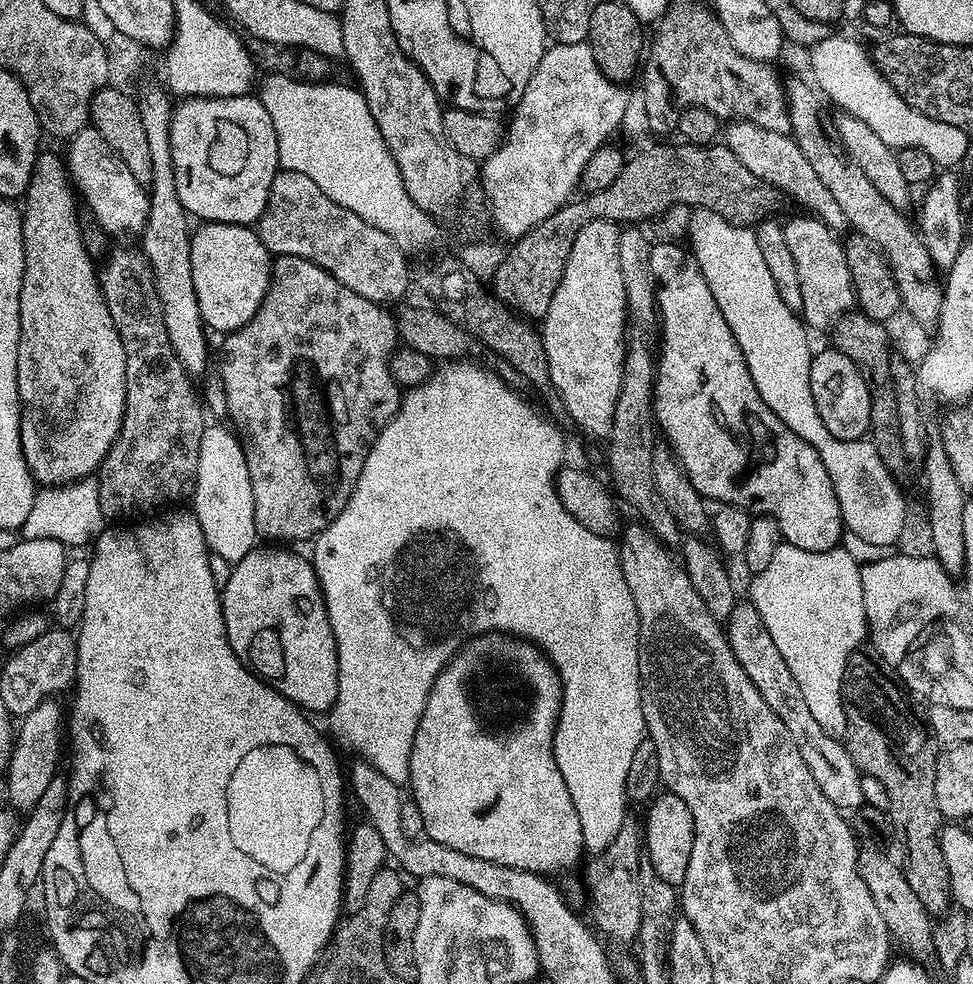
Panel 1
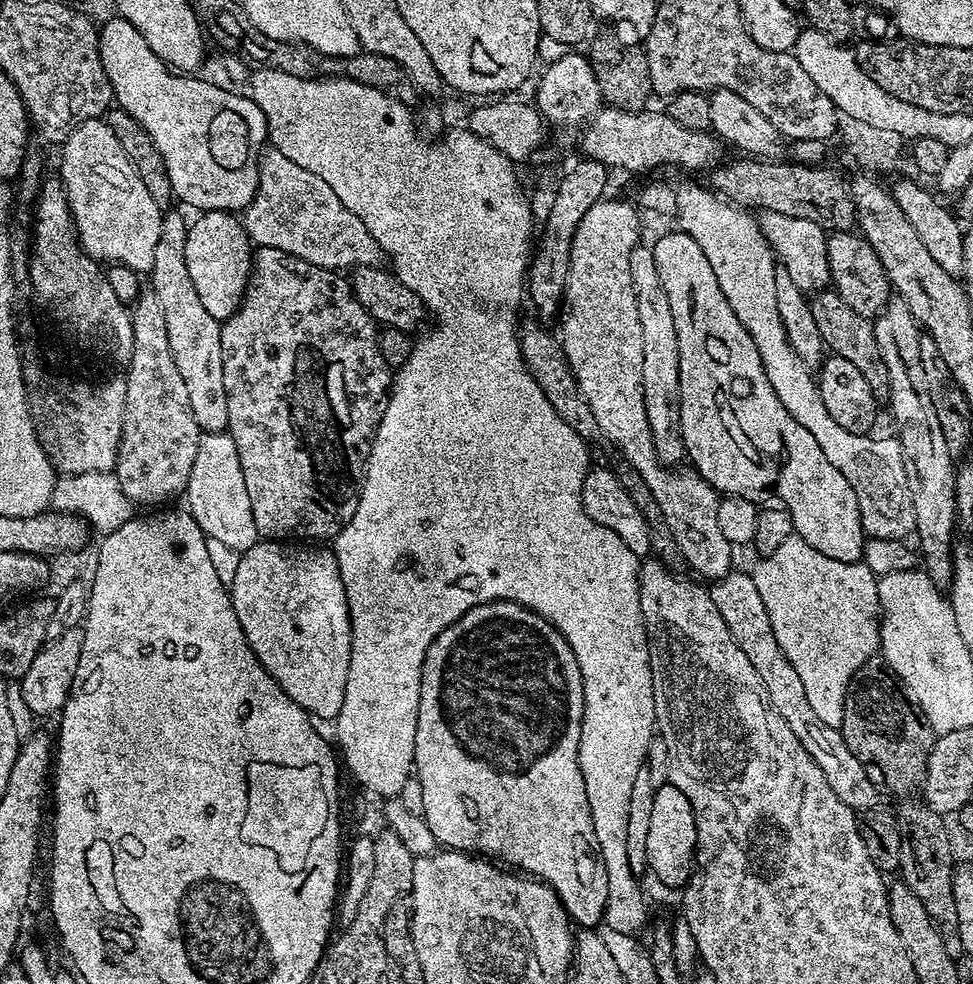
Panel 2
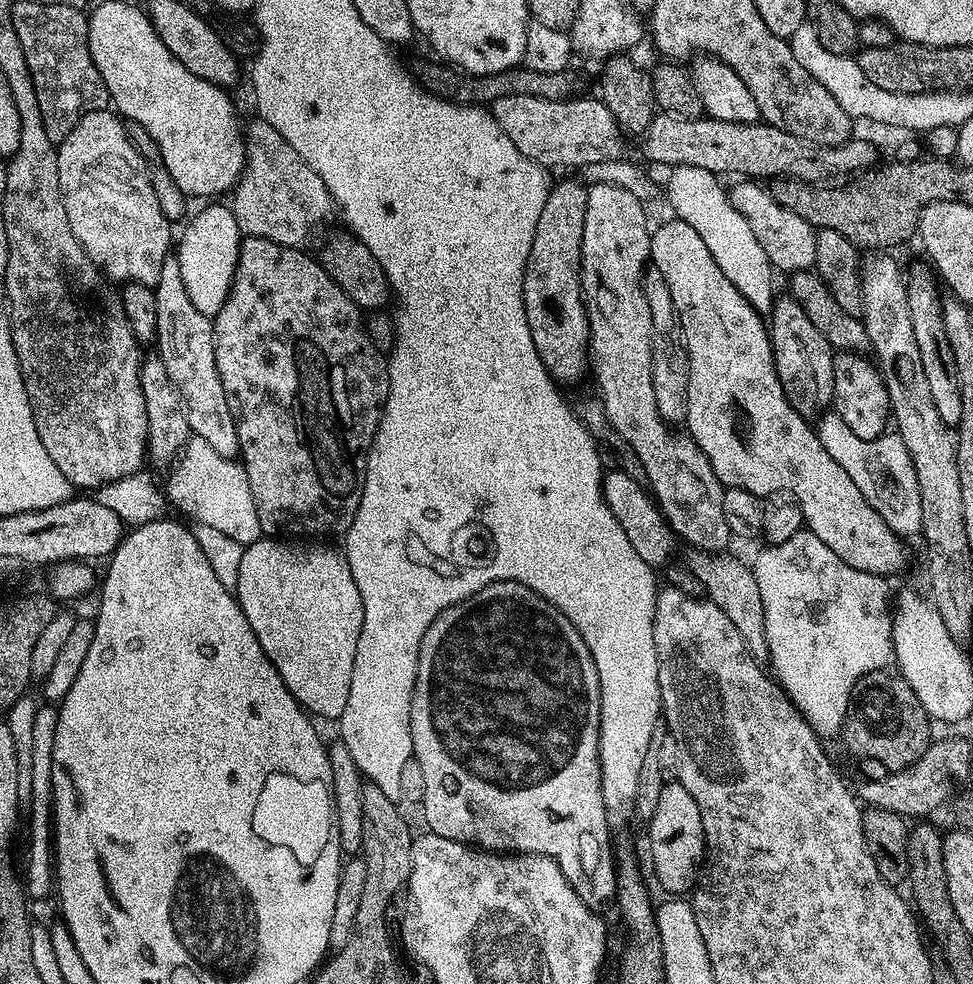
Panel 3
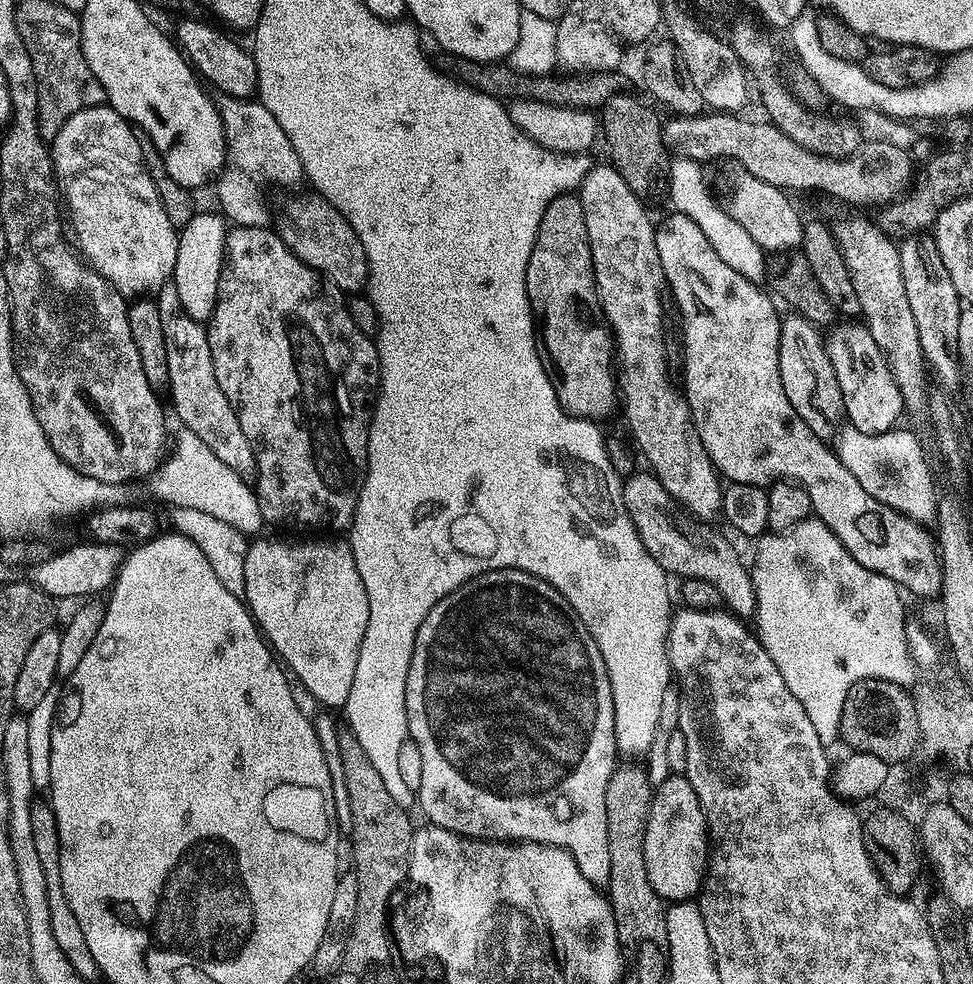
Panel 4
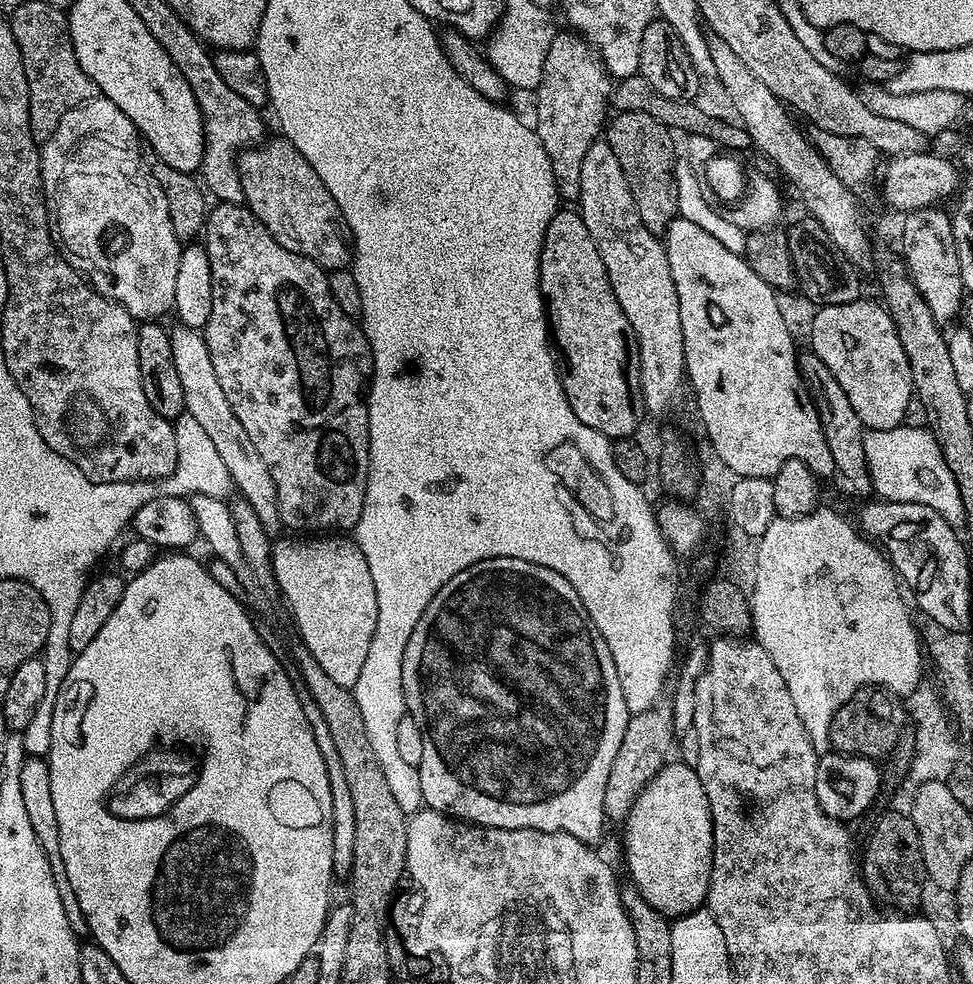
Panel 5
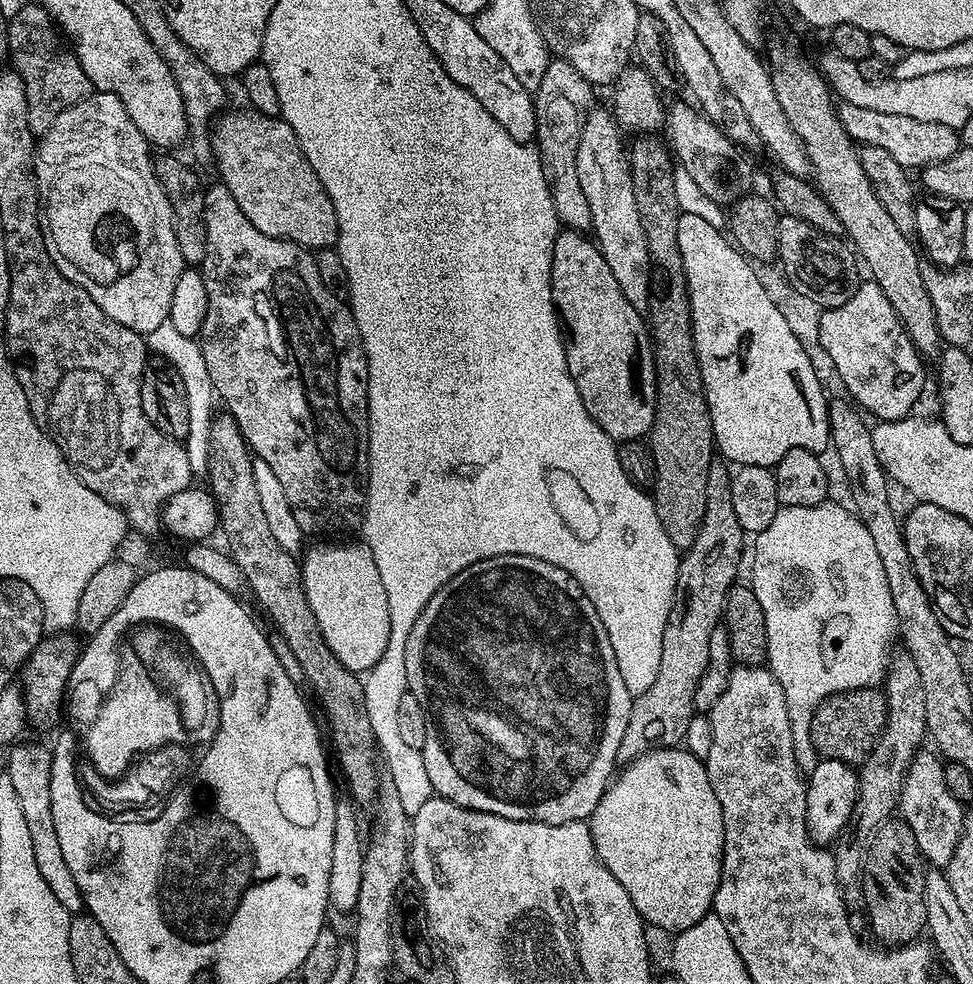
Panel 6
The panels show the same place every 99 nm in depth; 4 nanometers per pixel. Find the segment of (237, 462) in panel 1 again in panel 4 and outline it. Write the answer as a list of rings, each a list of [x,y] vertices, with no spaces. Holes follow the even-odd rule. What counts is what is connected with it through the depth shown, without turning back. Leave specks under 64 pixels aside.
[[[181,427],[176,436],[176,445],[171,445],[170,451],[161,460],[152,475],[147,477],[148,488],[164,504],[170,504],[173,509],[190,507],[212,514],[216,518],[228,522],[234,529],[245,534],[256,534],[259,528],[265,527],[262,510],[256,501],[256,493],[249,481],[243,480],[234,469],[226,466],[198,434],[189,428]]]

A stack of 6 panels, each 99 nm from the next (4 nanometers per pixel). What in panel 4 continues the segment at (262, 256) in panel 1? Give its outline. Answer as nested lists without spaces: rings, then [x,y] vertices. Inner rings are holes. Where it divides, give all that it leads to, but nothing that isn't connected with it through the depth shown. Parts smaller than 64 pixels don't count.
[[[197,211],[178,232],[178,258],[174,262],[171,284],[178,290],[178,302],[190,318],[201,322],[211,320],[218,298],[218,282],[224,265],[224,242],[229,225],[223,215],[215,211]]]

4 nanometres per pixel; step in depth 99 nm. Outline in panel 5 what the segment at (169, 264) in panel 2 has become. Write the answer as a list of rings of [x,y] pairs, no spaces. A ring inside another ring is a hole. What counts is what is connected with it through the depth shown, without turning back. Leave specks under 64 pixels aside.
[[[176,326],[176,329],[173,327],[170,335],[174,366],[178,366],[178,378],[182,378],[182,394],[187,415],[192,416],[209,436],[210,442],[214,442],[218,455],[222,457],[222,463],[230,474],[235,491],[248,503],[250,510],[258,514],[258,522],[262,522],[266,529],[275,529],[280,511],[274,478],[270,478],[270,470],[266,462],[262,462],[262,454],[254,450],[254,442],[250,442],[242,422],[238,422],[238,414],[234,414],[234,409],[226,399],[226,393],[218,383],[218,374],[214,374],[214,362],[210,362],[210,350],[203,335],[197,329],[183,326]]]

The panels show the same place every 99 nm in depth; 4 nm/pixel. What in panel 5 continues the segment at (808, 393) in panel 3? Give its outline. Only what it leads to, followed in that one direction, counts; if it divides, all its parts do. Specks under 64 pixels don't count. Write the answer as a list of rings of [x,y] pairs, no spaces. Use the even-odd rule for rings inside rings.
[[[804,350],[798,356],[800,362],[800,374],[816,405],[816,413],[822,422],[822,434],[826,434],[826,446],[830,446],[830,458],[834,458],[836,472],[841,476],[858,495],[869,495],[872,492],[872,479],[868,476],[868,463],[864,453],[864,424],[854,414],[854,406],[850,406],[850,398],[846,398],[846,390],[838,386],[838,378],[826,370],[826,366],[810,350]]]

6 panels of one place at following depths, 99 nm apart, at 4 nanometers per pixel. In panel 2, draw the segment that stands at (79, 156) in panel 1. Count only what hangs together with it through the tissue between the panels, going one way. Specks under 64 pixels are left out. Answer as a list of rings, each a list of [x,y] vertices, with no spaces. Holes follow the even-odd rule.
[[[107,119],[87,120],[73,130],[62,145],[58,175],[68,195],[80,245],[97,262],[121,264],[138,274],[151,273],[154,249],[162,234],[162,209],[138,178]]]

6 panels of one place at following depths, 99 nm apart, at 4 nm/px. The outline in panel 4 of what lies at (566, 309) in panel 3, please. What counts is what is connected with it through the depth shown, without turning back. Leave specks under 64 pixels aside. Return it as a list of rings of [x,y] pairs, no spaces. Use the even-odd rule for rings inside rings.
[[[565,194],[554,198],[538,222],[538,234],[534,238],[534,250],[530,250],[530,262],[526,262],[526,294],[532,307],[532,315],[538,325],[538,340],[547,363],[554,369],[552,385],[558,402],[564,411],[578,420],[601,422],[618,408],[618,356],[614,351],[614,337],[603,323],[592,324],[601,315],[600,300],[596,296],[596,279],[592,255],[586,234],[586,214],[582,214],[579,195]]]

